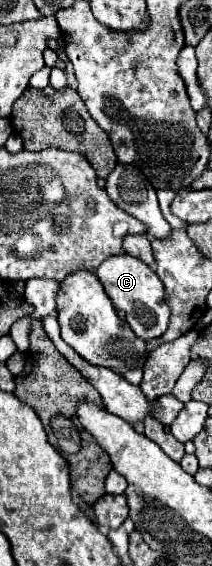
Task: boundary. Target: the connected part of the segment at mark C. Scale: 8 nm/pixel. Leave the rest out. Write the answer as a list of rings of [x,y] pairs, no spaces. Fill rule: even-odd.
[[[123,253],[123,255],[115,255],[115,257],[105,259],[95,269],[95,275],[101,281],[101,285],[105,287],[105,293],[111,299],[111,303],[115,305],[115,309],[125,313],[125,321],[137,333],[137,337],[149,341],[149,339],[155,339],[167,331],[171,309],[165,301],[165,287],[151,267],[147,267],[139,259]]]

